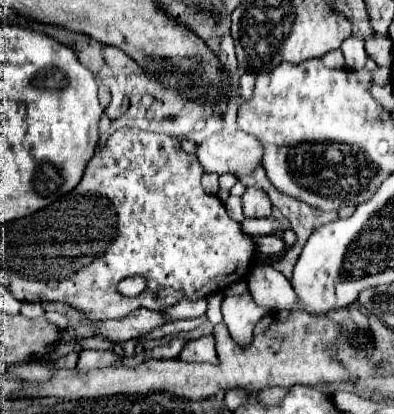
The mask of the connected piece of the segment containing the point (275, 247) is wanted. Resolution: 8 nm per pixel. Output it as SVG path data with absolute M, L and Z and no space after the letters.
M275 235L257 237L255 243L257 243L257 249L261 253L265 253L265 255L279 255L279 253L283 253L287 249L285 243L283 243L283 239L281 237L275 237Z

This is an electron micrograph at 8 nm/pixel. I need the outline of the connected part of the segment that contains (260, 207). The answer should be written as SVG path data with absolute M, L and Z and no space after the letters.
M247 187L241 199L243 199L245 217L269 217L271 215L271 201L263 189Z

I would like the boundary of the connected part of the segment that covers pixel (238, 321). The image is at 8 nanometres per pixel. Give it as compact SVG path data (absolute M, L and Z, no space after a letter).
M249 293L227 295L223 299L221 309L223 309L223 323L227 325L231 337L239 345L251 343L253 327L269 313L269 309L257 305Z

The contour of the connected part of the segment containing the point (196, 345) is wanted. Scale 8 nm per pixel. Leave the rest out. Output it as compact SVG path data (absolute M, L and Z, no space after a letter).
M205 335L205 337L199 337L195 341L189 341L189 345L185 345L185 349L183 349L183 355L179 355L179 357L183 361L191 361L191 363L215 363L217 361L215 337L213 335Z

